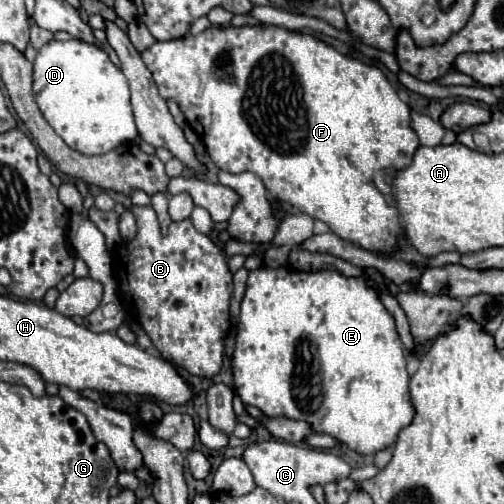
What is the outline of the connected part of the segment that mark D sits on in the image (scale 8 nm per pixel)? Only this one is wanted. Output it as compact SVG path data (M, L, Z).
M51 39L45 43L33 61L33 93L43 117L55 133L83 155L103 155L137 139L129 83L97 45L81 43L79 39Z

